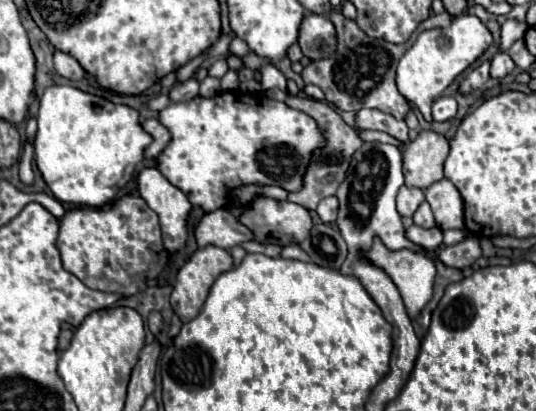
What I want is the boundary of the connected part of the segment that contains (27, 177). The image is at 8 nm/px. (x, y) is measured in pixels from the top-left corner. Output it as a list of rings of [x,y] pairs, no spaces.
[[[25,140],[23,144],[23,156],[19,160],[19,176],[25,184],[33,184],[33,170],[31,170],[31,162],[33,162],[33,142]]]

